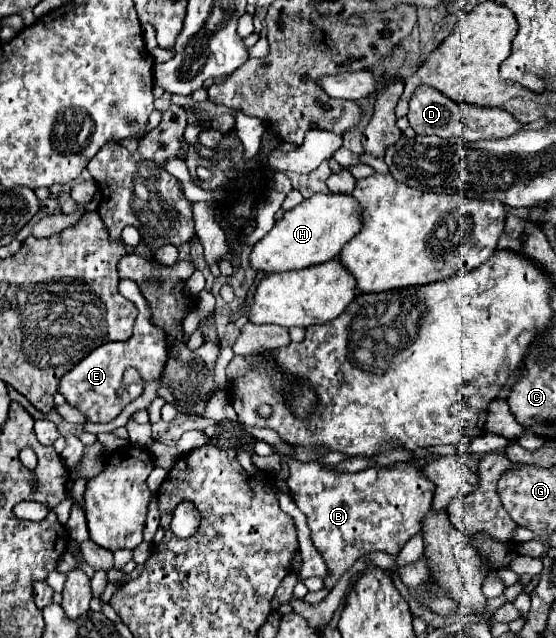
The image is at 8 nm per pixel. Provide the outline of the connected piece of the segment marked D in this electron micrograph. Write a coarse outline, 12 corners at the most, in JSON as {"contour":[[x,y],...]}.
{"contour":[[420,85],[408,111],[418,135],[502,139],[506,111],[464,107]]}

